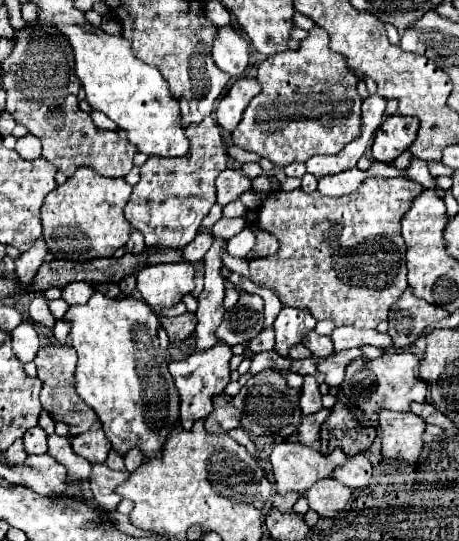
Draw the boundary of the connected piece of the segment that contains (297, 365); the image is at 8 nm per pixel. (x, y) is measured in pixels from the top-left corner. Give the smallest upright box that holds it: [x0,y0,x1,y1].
[291,358,323,382]

